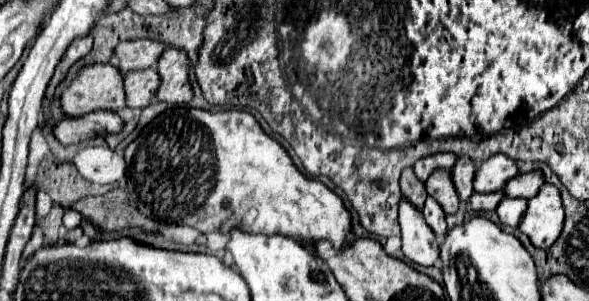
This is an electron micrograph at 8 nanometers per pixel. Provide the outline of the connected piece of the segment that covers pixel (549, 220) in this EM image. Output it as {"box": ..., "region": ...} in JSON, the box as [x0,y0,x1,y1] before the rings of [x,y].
{"box":[518,184,564,248],"region":[[[544,184],[540,192],[528,200],[528,208],[518,224],[536,248],[548,248],[556,242],[564,222],[560,192],[552,184]]]}

